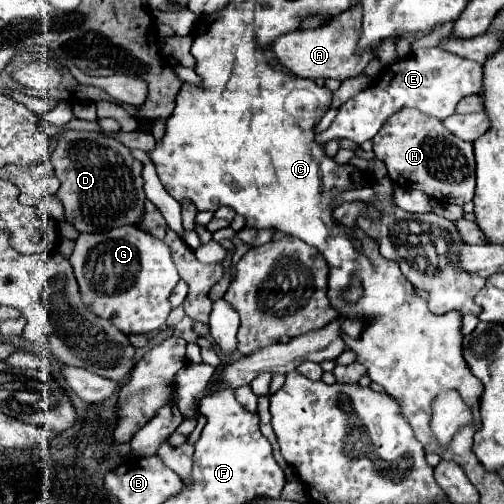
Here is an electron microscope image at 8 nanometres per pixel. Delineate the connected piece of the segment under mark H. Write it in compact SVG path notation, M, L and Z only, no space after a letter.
M402 109L374 137L374 153L384 161L390 179L404 189L420 189L428 197L442 203L464 205L472 201L474 177L474 145L452 135L440 119L430 117L418 109Z

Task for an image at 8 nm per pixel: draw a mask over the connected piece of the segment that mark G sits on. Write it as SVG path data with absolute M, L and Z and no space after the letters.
M122 225L110 233L82 233L76 239L70 263L84 301L92 301L94 313L108 317L124 333L142 335L166 325L166 317L172 311L168 299L180 277L164 241L134 225Z

